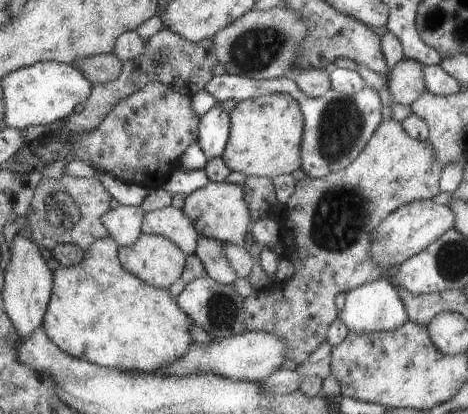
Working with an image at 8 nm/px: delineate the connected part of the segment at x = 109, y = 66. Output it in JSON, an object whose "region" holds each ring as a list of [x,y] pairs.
{"region":[[[100,54],[88,56],[84,60],[76,59],[74,67],[82,70],[93,85],[103,84],[115,80],[123,71],[124,61],[116,54]]]}

